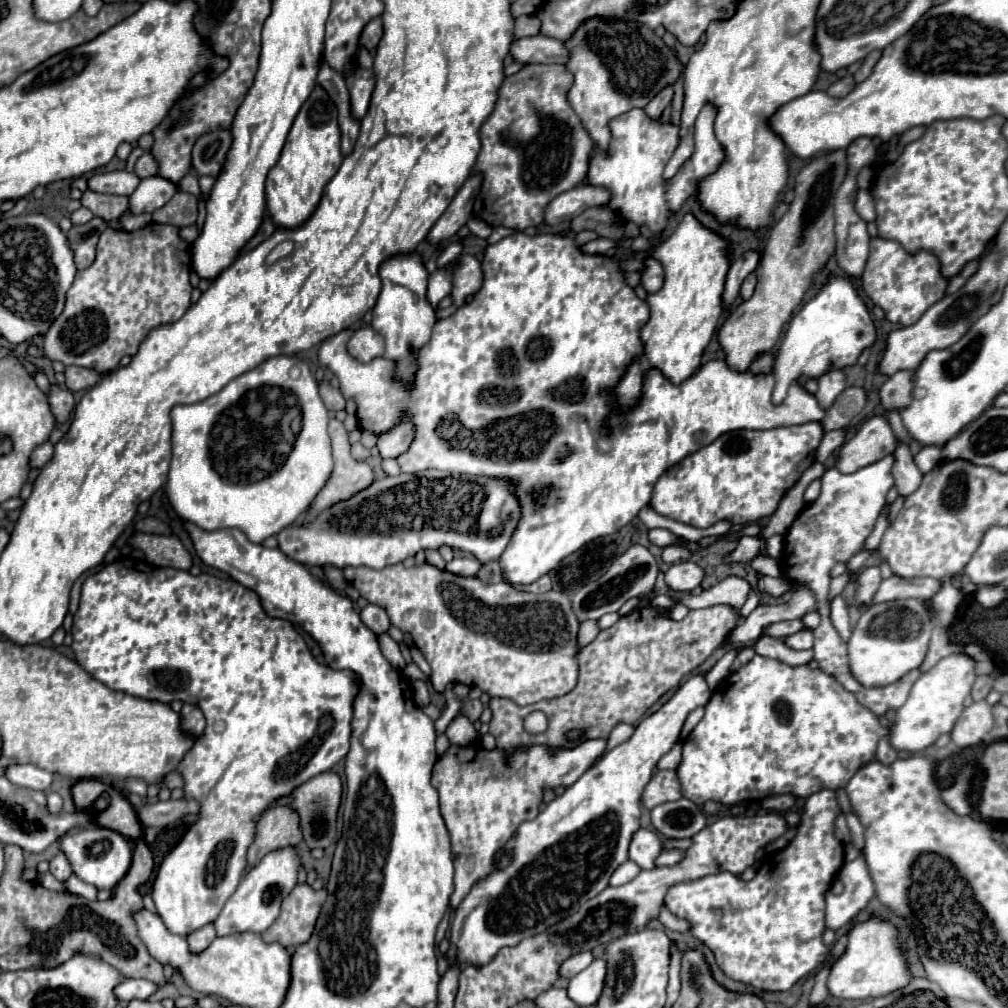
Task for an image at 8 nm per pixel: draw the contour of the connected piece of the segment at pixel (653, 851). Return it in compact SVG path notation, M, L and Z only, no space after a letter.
M640 829L632 837L630 843L630 859L640 865L640 869L654 869L656 867L656 857L662 851L662 841L656 833L650 829Z

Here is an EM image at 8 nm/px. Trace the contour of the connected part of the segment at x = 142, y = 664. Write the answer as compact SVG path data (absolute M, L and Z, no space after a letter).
M132 557L118 559L110 565L106 565L100 573L90 575L84 581L82 595L80 595L80 607L74 615L72 637L74 637L72 651L74 651L78 665L86 673L90 673L96 681L104 683L106 687L110 687L114 691L124 691L124 693L134 695L134 697L162 701L162 703L172 703L176 699L188 701L188 703L198 705L206 715L208 725L206 725L204 733L196 739L194 747L186 753L186 757L182 759L182 763L178 767L178 773L186 781L186 787L184 787L186 799L196 799L200 803L198 821L186 829L180 843L166 855L166 859L162 861L162 865L156 873L154 889L152 889L152 899L156 903L158 915L164 921L166 929L170 933L176 933L176 935L190 935L192 931L198 931L200 927L214 923L216 915L220 915L220 911L222 911L224 903L228 901L228 897L232 895L232 891L236 891L240 877L242 877L242 871L246 869L246 851L248 851L248 847L254 839L254 833L256 833L256 817L264 809L268 809L272 803L276 803L278 799L284 799L294 787L316 777L318 773L332 769L350 751L354 699L360 693L360 677L354 671L344 671L344 669L336 671L336 669L330 669L328 665L320 665L312 657L312 653L308 651L304 639L288 639L288 621L278 619L278 617L268 617L260 605L258 595L252 589L242 587L236 581L220 579L220 577L214 577L208 573L192 575L188 571L180 571L174 567L154 567L148 561L140 561L140 559L132 559Z

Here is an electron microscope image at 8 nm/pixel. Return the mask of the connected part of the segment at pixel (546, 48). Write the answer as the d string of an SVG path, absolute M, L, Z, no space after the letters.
M536 35L512 43L510 53L518 63L568 63L568 49L560 39Z

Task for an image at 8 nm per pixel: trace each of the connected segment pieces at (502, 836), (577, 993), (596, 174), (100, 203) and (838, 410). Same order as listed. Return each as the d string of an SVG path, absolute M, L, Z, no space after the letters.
M588 739L574 749L558 751L536 745L512 755L506 755L500 749L486 751L478 745L466 749L452 745L450 751L436 761L432 785L440 793L440 813L452 839L454 893L450 905L454 909L468 895L470 887L492 871L494 853L516 833L518 825L536 819L542 791L546 787L554 789L558 785L572 785L604 751L606 739Z
M596 959L592 961L584 971L574 975L568 983L568 997L578 1005L578 1007L590 1007L598 1001L602 987L604 987L604 977L606 977L606 961Z
M706 103L694 121L694 151L682 163L680 171L672 179L664 179L664 167L676 147L680 145L680 125L662 123L660 119L648 119L644 109L632 109L608 123L612 139L608 151L594 147L586 181L594 187L602 187L610 193L606 209L618 211L624 221L634 221L638 227L646 225L658 233L668 225L668 219L680 211L684 201L698 191L698 183L720 169L726 159L724 147L714 137L714 119L718 107Z
M84 191L82 205L88 207L96 217L102 217L106 221L116 221L122 213L128 211L128 197L120 195L104 195L96 191Z
M848 387L840 393L834 405L826 411L822 423L824 431L834 431L846 427L866 405L866 391L862 387Z

